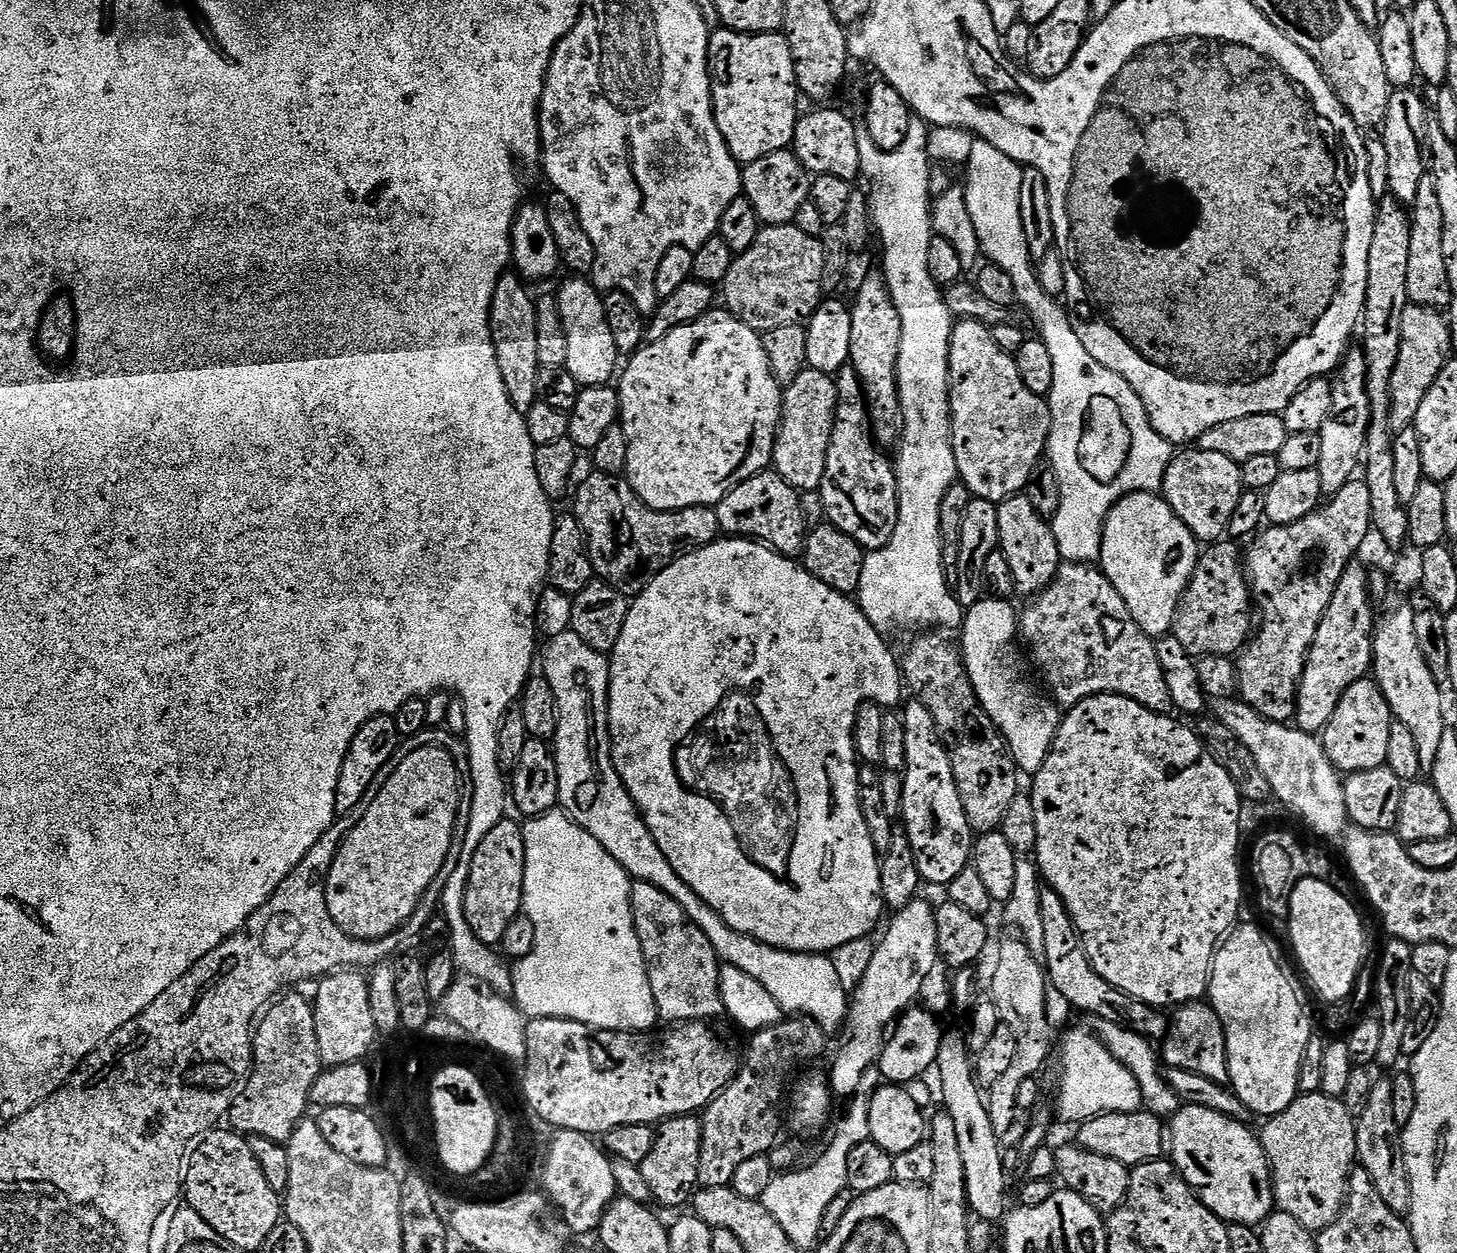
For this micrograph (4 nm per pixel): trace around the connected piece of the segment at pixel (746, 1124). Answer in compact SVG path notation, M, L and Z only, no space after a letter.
M785 1018L781 1020L779 1024L775 1024L766 1030L757 1032L751 1037L751 1039L749 1039L752 1041L748 1044L748 1053L743 1053L740 1070L737 1072L736 1077L733 1078L731 1082L712 1099L712 1103L709 1104L707 1108L703 1109L702 1112L702 1123L700 1125L700 1129L702 1130L702 1146L700 1147L700 1157L698 1158L698 1178L696 1179L696 1183L700 1188L729 1187L732 1179L734 1178L735 1170L742 1164L742 1162L747 1162L750 1158L754 1158L755 1156L763 1156L771 1153L773 1149L777 1147L778 1141L776 1141L776 1139L780 1136L780 1107L782 1107L783 1104L785 1107L786 1104L786 1093L789 1091L790 1081L793 1079L792 1068L801 1067L800 1069L803 1069L805 1066L808 1066L803 1066L803 1064L808 1064L811 1060L818 1059L819 1056L823 1054L824 1047L828 1044L827 1039L829 1040L829 1037L826 1035L824 1027L818 1022L814 1022L807 1018Z

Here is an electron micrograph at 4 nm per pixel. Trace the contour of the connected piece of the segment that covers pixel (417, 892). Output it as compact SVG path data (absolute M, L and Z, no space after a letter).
M416 748L408 758L403 759L398 770L391 774L377 798L371 802L362 822L358 822L344 838L330 866L324 889L326 906L336 925L355 940L377 940L401 931L406 918L414 914L422 902L422 894L426 894L430 882L434 882L438 870L442 870L446 854L450 854L454 846L458 836L456 815L460 811L460 778L453 772L448 756Z

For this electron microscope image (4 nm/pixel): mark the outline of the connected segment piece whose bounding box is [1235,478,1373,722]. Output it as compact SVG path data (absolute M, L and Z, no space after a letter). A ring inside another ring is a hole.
M1353 478L1337 496L1321 503L1315 513L1316 532L1320 535L1320 548L1292 548L1293 525L1281 524L1268 526L1251 541L1248 552L1246 548L1246 579L1252 589L1253 601L1264 600L1264 617L1259 617L1258 627L1254 635L1244 645L1235 661L1238 677L1238 692L1242 700L1252 707L1260 716L1270 721L1288 722L1296 714L1296 691L1304 673L1304 663L1308 660L1308 651L1312 649L1314 638L1318 634L1318 626L1326 614L1326 606L1330 606L1330 598L1334 598L1334 590L1342 578L1348 564L1353 563L1356 551L1364 544L1368 532L1373 531L1372 507L1370 506L1370 490L1363 479ZM1276 564L1284 568L1280 581L1276 581Z

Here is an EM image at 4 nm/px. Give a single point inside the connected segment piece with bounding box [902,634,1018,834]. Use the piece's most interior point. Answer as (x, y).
(985, 774)

